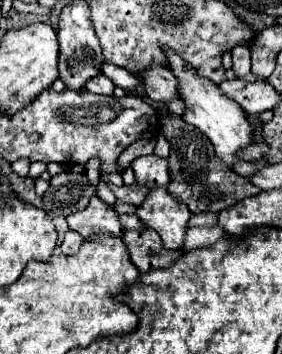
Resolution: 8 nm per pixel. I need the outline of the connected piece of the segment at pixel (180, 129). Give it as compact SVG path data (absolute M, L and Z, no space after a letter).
M172 112L166 114L162 124L162 134L170 142L168 192L178 202L186 204L192 214L202 214L202 212L220 214L224 208L230 208L240 200L244 200L246 196L256 196L260 192L260 188L256 188L248 178L234 174L226 164L222 164L214 154L212 142L198 128L186 124L178 114Z

